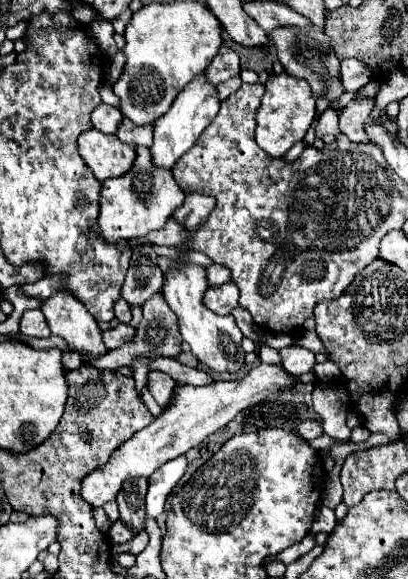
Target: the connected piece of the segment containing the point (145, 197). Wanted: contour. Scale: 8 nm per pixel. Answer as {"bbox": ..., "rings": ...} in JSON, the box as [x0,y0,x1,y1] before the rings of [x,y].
{"bbox":[98,146,184,242],"rings":[[[136,146],[136,160],[132,168],[118,176],[108,178],[102,182],[102,198],[100,198],[100,216],[98,216],[98,230],[104,234],[108,242],[116,240],[134,240],[144,238],[154,230],[164,228],[168,216],[182,206],[184,192],[174,182],[172,172],[166,168],[158,168],[152,162],[152,154],[144,146]]]}

